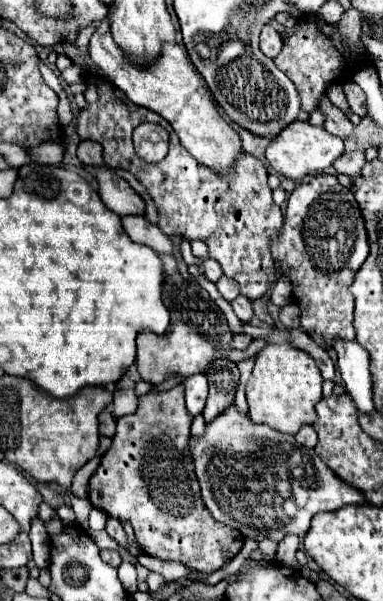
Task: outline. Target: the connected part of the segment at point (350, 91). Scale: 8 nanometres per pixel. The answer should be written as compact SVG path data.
M345 83L343 85L345 95L347 95L347 103L351 107L353 113L357 113L361 119L367 117L367 105L365 105L365 93L357 83Z

